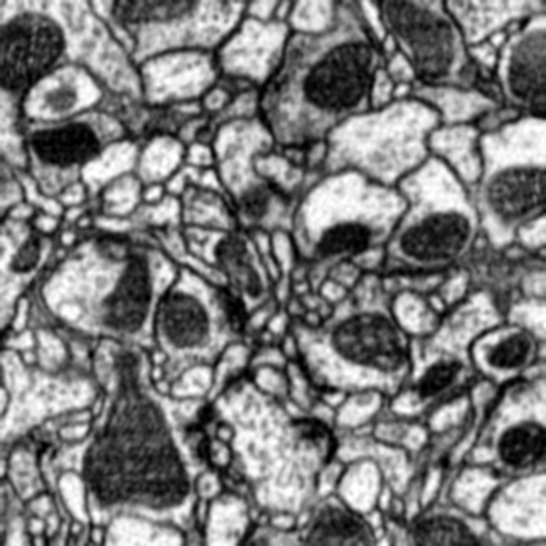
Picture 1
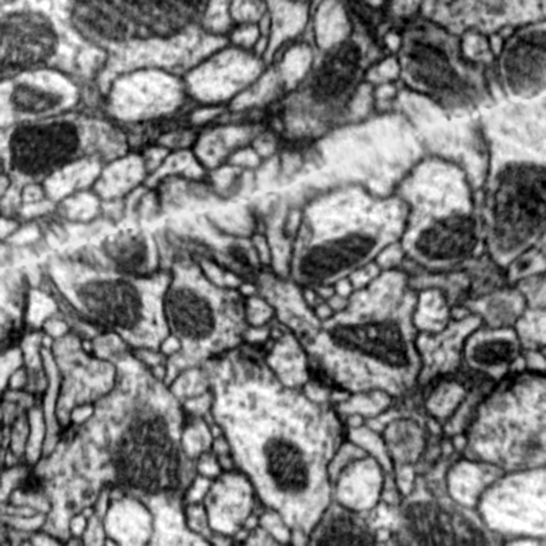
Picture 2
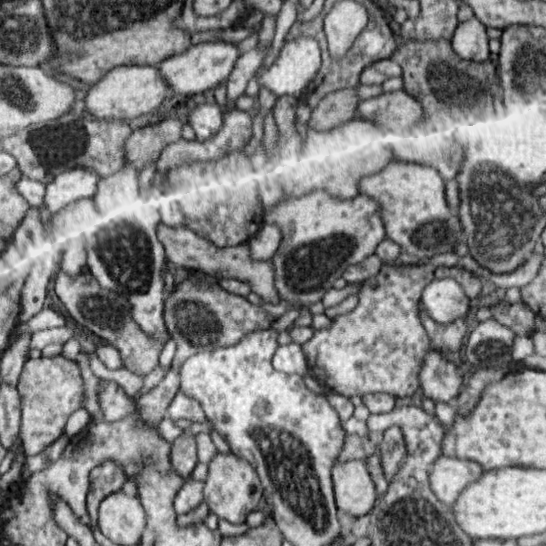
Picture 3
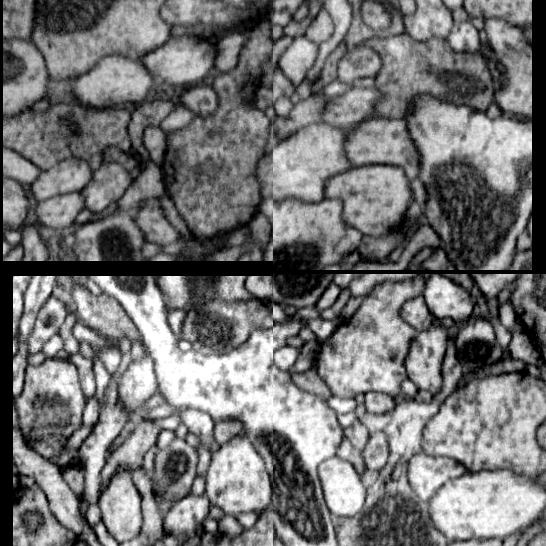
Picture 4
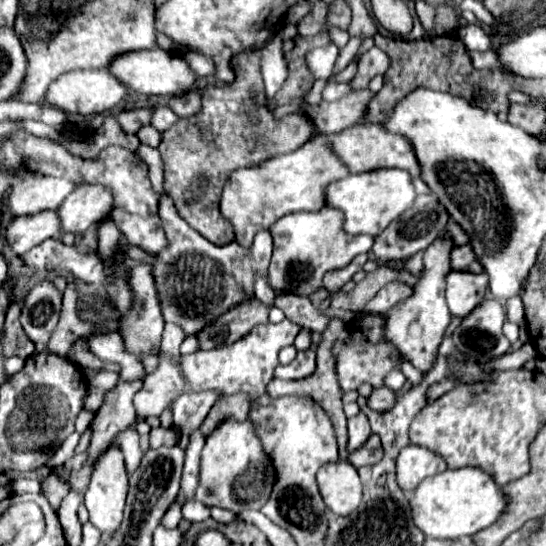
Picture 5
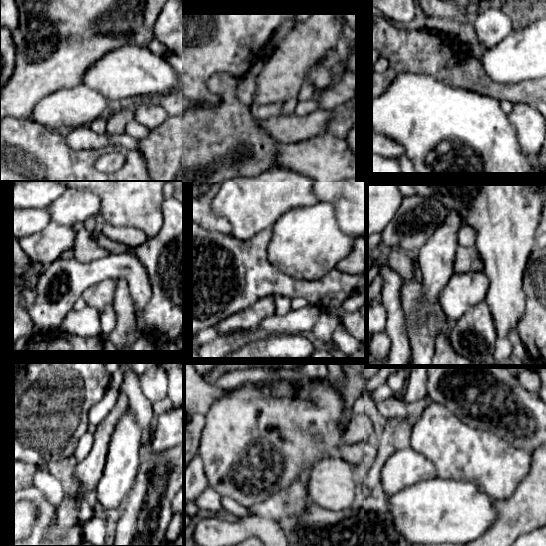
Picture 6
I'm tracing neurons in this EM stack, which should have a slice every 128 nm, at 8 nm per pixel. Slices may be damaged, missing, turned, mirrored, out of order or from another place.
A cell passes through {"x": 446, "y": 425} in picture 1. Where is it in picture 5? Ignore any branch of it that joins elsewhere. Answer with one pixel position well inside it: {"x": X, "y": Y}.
{"x": 417, "y": 325}

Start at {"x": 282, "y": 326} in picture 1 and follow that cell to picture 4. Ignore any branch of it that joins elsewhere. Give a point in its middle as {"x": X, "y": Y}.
{"x": 285, "y": 359}

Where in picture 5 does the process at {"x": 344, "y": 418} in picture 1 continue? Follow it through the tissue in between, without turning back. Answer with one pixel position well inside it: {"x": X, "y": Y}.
{"x": 382, "y": 400}

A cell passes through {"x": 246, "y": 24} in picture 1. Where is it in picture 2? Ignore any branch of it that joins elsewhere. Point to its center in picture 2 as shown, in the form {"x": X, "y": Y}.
{"x": 225, "y": 74}

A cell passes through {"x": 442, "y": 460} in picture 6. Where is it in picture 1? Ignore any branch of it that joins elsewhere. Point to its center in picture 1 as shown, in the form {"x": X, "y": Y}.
{"x": 532, "y": 430}

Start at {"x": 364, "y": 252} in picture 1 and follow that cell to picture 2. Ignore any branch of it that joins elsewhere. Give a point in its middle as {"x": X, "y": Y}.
{"x": 390, "y": 258}

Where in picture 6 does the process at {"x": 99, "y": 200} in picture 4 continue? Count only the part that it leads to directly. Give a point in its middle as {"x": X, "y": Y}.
{"x": 76, "y": 206}

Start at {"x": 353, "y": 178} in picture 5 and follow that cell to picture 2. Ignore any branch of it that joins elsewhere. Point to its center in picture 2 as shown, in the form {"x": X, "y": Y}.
{"x": 440, "y": 231}

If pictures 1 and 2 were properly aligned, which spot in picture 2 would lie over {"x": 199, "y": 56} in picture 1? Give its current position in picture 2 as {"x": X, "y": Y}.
{"x": 192, "y": 75}

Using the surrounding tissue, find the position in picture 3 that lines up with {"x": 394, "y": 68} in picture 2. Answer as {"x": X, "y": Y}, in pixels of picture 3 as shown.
{"x": 397, "y": 69}

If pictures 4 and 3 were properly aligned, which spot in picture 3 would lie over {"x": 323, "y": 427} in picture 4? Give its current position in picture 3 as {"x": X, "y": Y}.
{"x": 330, "y": 425}

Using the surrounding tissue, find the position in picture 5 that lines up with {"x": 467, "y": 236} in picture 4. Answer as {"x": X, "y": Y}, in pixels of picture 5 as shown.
{"x": 491, "y": 237}

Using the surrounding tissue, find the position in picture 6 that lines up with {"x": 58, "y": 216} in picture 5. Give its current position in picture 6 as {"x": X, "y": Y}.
{"x": 72, "y": 205}

